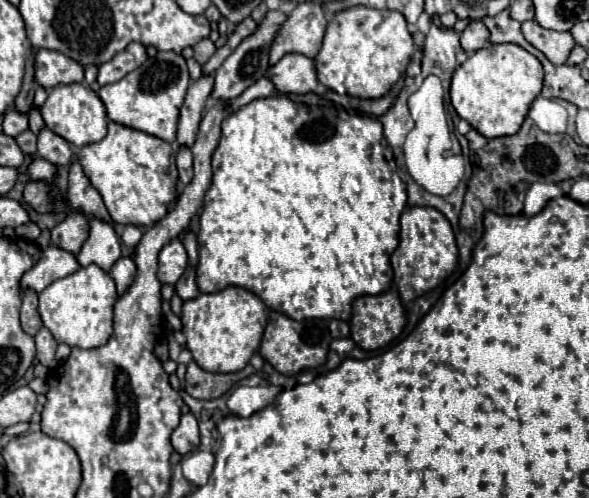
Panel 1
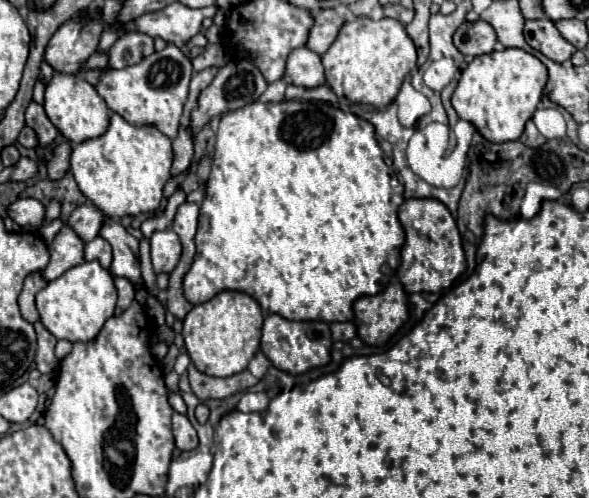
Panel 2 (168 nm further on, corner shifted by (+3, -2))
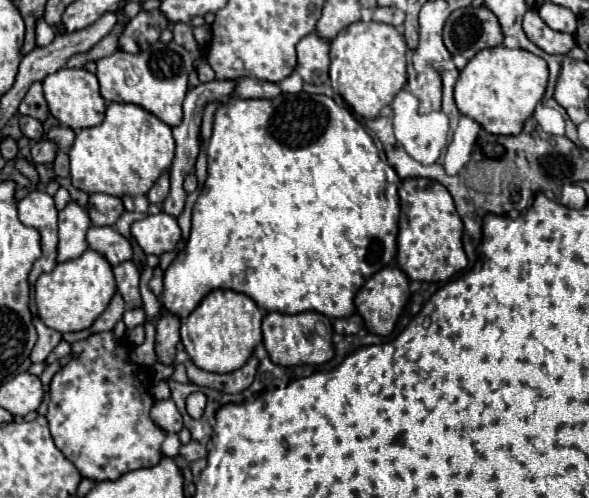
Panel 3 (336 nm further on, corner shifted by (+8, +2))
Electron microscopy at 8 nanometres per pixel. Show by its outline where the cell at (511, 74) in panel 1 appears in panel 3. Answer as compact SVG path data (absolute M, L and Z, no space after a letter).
M495 46L477 52L459 72L455 104L463 116L473 118L489 134L519 134L547 88L547 62L527 50Z

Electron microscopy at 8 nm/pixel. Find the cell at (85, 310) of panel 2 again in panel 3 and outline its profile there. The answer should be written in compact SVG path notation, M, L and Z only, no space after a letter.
M87 250L77 260L57 264L53 272L41 274L35 284L35 304L41 322L57 332L81 332L93 326L115 294L111 264L97 252Z

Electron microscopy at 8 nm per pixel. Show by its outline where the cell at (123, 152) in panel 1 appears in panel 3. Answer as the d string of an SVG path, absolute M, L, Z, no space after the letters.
M111 102L101 126L85 128L77 134L69 150L71 182L89 194L105 192L117 198L147 196L153 182L171 166L173 154L175 142L165 122L139 106Z

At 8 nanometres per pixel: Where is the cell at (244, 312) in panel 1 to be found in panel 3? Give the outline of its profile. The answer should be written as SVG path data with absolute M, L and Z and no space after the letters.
M213 290L181 322L181 342L185 346L185 352L189 354L189 358L193 360L193 364L197 368L207 370L207 372L217 372L217 374L235 372L249 360L249 356L253 354L253 348L257 344L261 344L261 318L263 318L261 310L249 296L245 296L241 292L233 292L233 290Z

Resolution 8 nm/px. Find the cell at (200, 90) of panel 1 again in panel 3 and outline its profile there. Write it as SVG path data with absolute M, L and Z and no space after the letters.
M165 170L159 176L159 180L153 184L153 188L147 194L147 200L151 204L157 204L159 206L159 204L163 204L163 200L167 198L167 194L169 194L169 170Z

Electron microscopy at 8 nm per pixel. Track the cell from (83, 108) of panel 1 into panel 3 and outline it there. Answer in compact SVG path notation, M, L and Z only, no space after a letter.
M59 68L57 72L45 76L43 94L49 104L51 116L59 120L61 126L71 130L83 130L101 126L105 120L105 100L99 94L99 82L95 74L85 72L81 68Z

